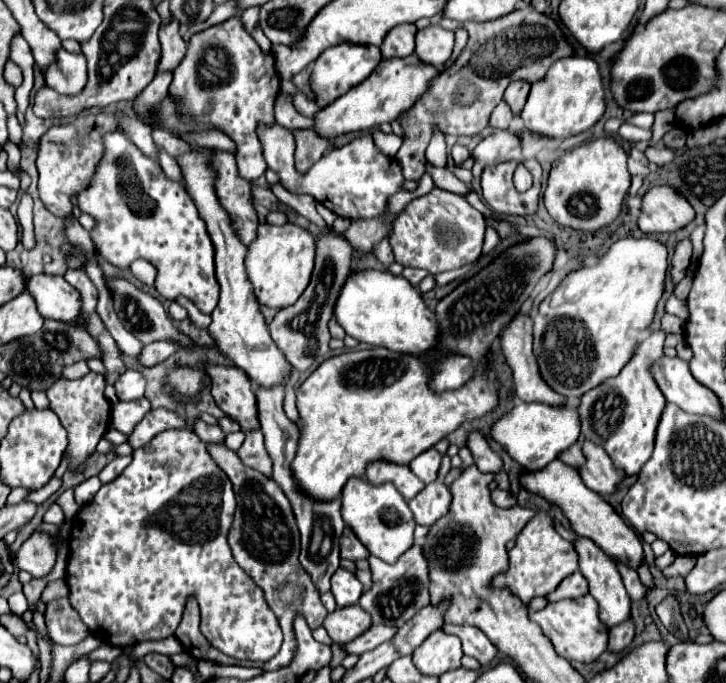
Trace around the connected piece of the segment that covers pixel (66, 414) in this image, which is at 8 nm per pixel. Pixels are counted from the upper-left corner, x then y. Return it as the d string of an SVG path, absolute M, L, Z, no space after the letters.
M89 372L81 380L57 380L49 390L47 398L51 402L51 410L57 412L61 424L69 432L69 460L71 464L81 464L85 462L93 452L97 442L103 438L109 422L109 400L103 394L105 390L105 378L101 374Z

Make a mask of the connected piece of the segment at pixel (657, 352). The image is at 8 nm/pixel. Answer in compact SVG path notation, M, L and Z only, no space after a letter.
M663 330L651 332L637 346L635 356L623 366L619 376L603 382L599 388L593 388L579 402L581 434L591 442L601 444L607 450L613 466L623 470L625 476L639 474L653 452L655 428L659 424L665 398L661 396L655 380L651 378L649 366L659 360L659 356L663 356L663 340Z

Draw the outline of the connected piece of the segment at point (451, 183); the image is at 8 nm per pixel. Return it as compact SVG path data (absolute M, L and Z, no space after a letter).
M425 164L425 172L433 178L433 182L435 182L435 186L437 188L443 188L443 190L449 190L449 192L455 192L455 194L465 194L469 188L455 176L455 174L451 174L447 168L435 168L433 164Z

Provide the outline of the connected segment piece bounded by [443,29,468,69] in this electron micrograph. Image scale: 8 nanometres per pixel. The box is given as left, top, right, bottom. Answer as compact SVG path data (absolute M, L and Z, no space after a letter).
M463 29L457 30L455 33L455 44L453 48L453 53L451 55L451 58L449 58L449 60L444 64L444 69L451 67L451 65L454 63L454 61L458 58L463 49L466 47L467 41L467 32Z

